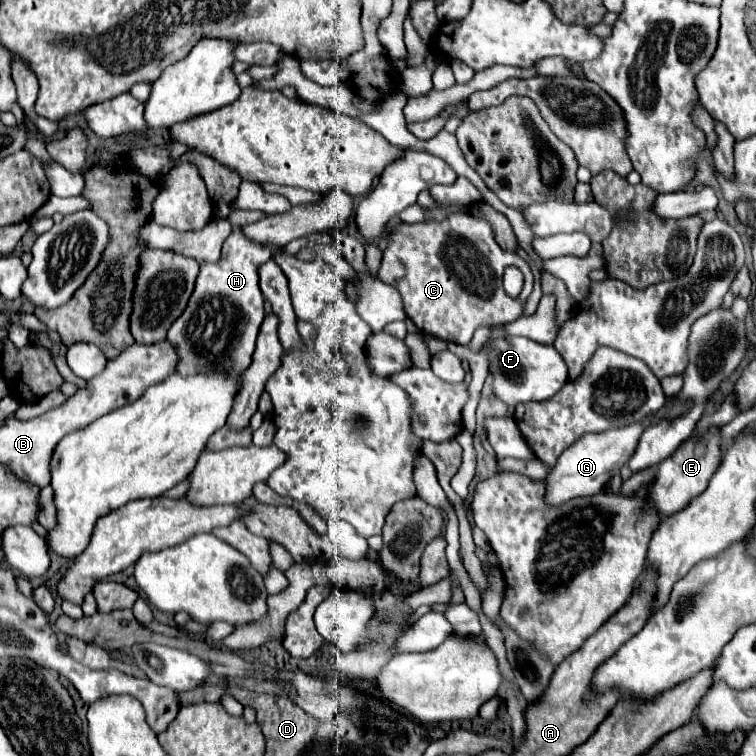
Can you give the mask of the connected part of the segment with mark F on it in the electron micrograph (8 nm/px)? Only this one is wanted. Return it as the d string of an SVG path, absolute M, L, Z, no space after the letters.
M508 337L488 341L482 349L488 351L488 373L492 375L494 397L506 403L506 407L514 409L518 403L544 401L558 393L568 379L568 367L552 345L542 345L524 337Z

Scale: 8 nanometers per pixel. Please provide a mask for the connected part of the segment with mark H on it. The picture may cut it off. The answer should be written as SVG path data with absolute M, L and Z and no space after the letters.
M234 227L222 245L222 259L218 263L204 263L200 267L200 275L196 279L196 289L188 301L188 307L174 321L174 325L168 331L168 341L176 345L178 355L180 355L180 363L176 369L180 375L208 373L208 371L240 373L250 365L254 345L256 345L256 335L258 335L260 323L264 319L264 297L258 287L258 271L256 269L262 263L266 263L268 257L270 257L268 247L250 241L248 237L244 237L240 227Z

